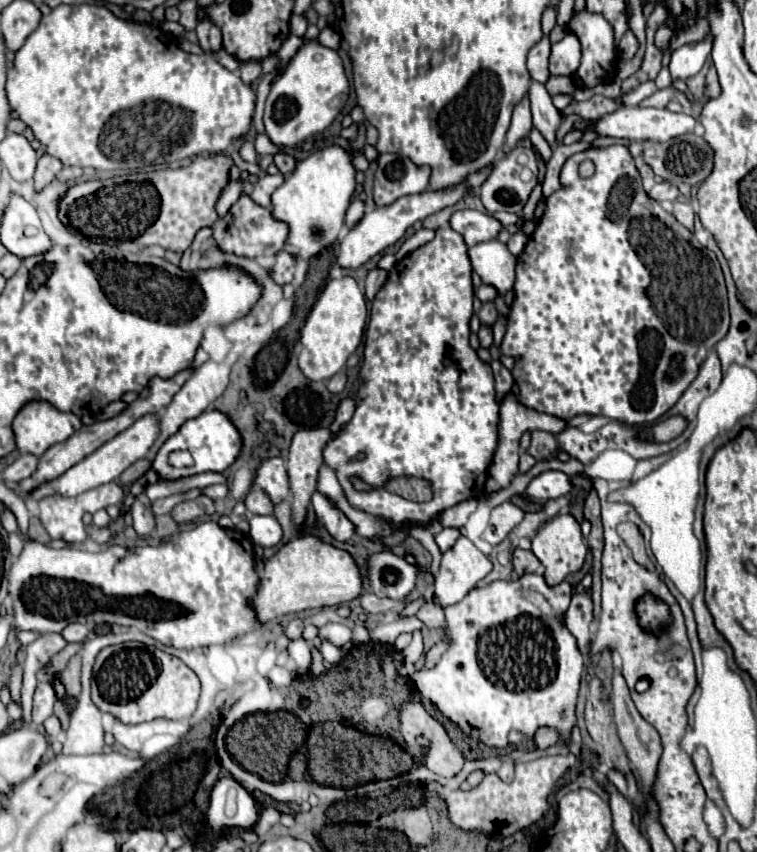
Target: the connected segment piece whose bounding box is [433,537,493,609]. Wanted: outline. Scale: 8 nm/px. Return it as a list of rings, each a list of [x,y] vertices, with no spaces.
[[[467,539],[459,541],[443,553],[439,575],[435,577],[433,603],[441,609],[461,601],[491,571],[491,561]]]

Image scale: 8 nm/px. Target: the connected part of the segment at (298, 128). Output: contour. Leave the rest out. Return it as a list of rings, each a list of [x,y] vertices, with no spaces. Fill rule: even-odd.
[[[303,41],[283,75],[271,85],[265,101],[265,135],[277,147],[295,147],[307,137],[321,133],[341,113],[349,97],[349,81],[345,77],[341,57],[317,41]]]

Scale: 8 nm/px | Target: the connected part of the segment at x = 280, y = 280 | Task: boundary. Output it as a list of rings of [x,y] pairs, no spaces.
[[[279,251],[279,253],[275,255],[275,263],[269,267],[269,273],[271,273],[273,281],[275,281],[277,285],[291,283],[291,279],[293,279],[293,271],[295,271],[293,255],[287,253],[287,251]]]

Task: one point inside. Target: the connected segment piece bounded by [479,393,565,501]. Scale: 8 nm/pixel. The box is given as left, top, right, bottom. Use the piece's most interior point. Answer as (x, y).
(515, 418)

